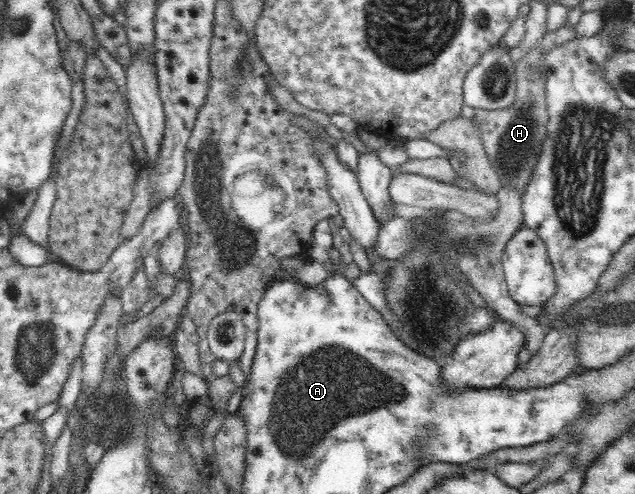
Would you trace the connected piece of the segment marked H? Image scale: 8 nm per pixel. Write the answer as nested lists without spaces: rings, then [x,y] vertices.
[[[566,22],[557,30],[546,32],[537,48],[528,51],[517,61],[515,65],[517,88],[511,106],[495,110],[474,108],[471,120],[479,125],[480,139],[483,141],[484,151],[488,154],[491,166],[496,170],[501,185],[515,187],[520,196],[525,193],[526,183],[532,177],[534,165],[540,159],[540,151],[542,151],[542,145],[546,139],[548,112],[546,109],[546,84],[544,83],[544,70],[542,70],[544,53],[556,45],[564,45],[567,41],[574,39],[575,35],[575,26],[572,28]]]

